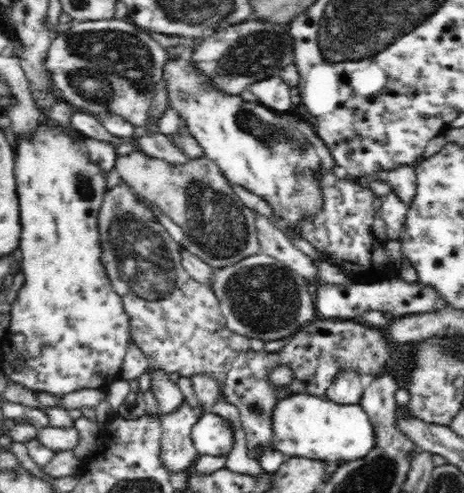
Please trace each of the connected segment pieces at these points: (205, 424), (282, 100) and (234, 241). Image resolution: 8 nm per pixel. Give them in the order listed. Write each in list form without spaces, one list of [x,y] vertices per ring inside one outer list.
[[[211,412],[197,419],[191,437],[200,455],[224,455],[226,458],[235,439],[228,421]]]
[[[276,76],[266,80],[259,80],[247,87],[256,96],[256,102],[276,112],[290,112],[291,86],[282,78]]]
[[[130,152],[126,156],[120,156],[116,158],[115,167],[120,173],[121,180],[128,182],[128,185],[131,186],[131,190],[138,195],[144,202],[148,202],[152,205],[155,205],[164,215],[171,218],[172,222],[175,222],[186,236],[191,236],[192,240],[208,254],[206,262],[210,266],[214,266],[214,269],[225,268],[225,266],[232,266],[233,264],[239,263],[242,259],[246,257],[255,255],[258,252],[261,252],[259,248],[259,240],[257,237],[257,228],[255,225],[255,215],[250,209],[248,209],[238,198],[237,194],[234,194],[234,191],[231,189],[230,182],[221,174],[220,168],[208,157],[200,157],[194,160],[190,160],[187,164],[184,165],[172,165],[168,162],[165,162],[161,158],[152,158],[148,157],[142,152]]]

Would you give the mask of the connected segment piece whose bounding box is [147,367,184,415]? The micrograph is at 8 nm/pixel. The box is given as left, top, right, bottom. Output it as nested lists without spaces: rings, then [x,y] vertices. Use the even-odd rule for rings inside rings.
[[[150,367],[151,390],[156,397],[161,415],[165,412],[176,410],[184,402],[184,396],[177,383],[168,377],[168,372]]]

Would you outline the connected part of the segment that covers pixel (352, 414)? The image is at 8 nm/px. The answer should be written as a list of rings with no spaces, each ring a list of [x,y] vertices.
[[[304,392],[284,395],[274,403],[271,446],[286,457],[306,457],[326,462],[345,462],[365,457],[375,447],[375,432],[360,404],[337,403],[325,396]]]

